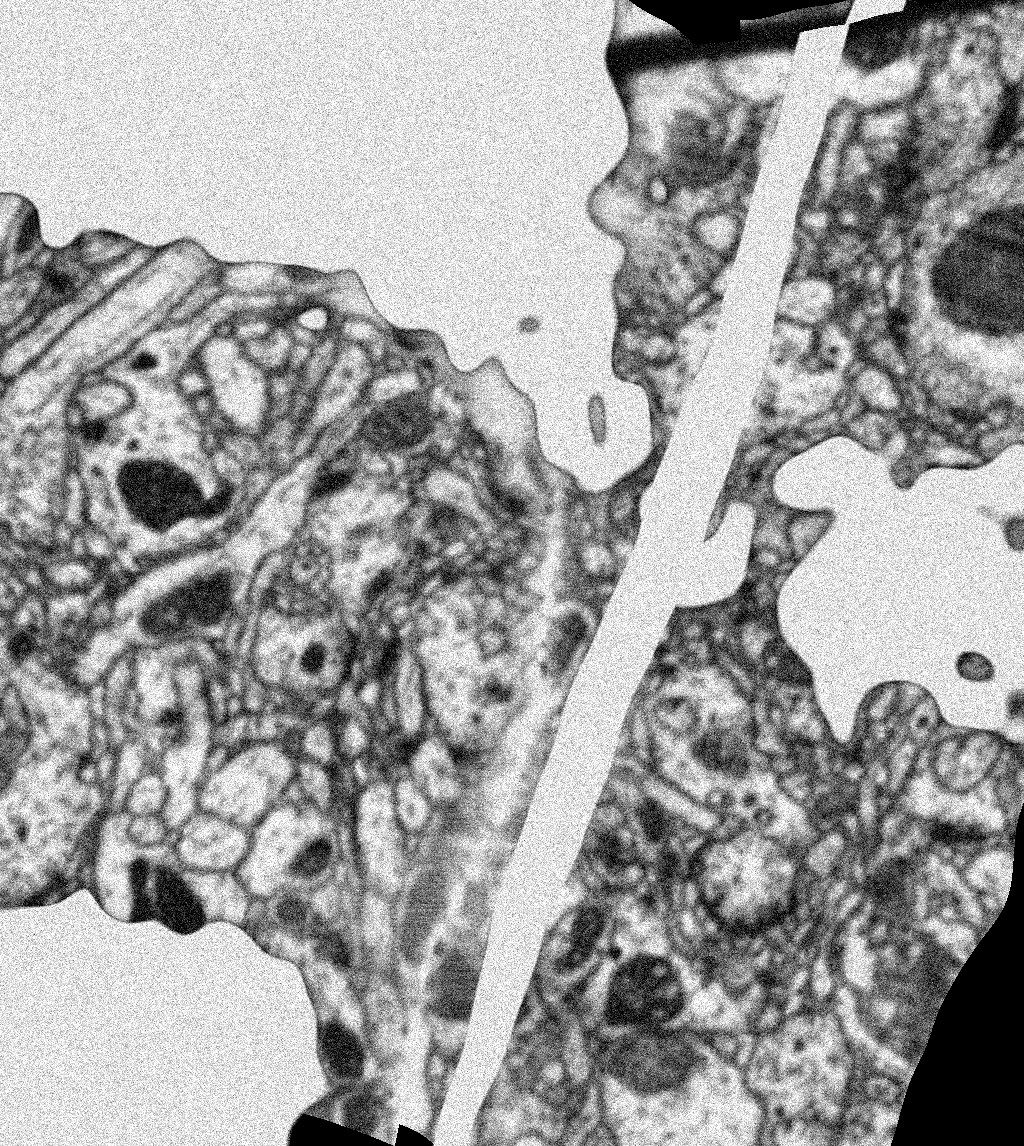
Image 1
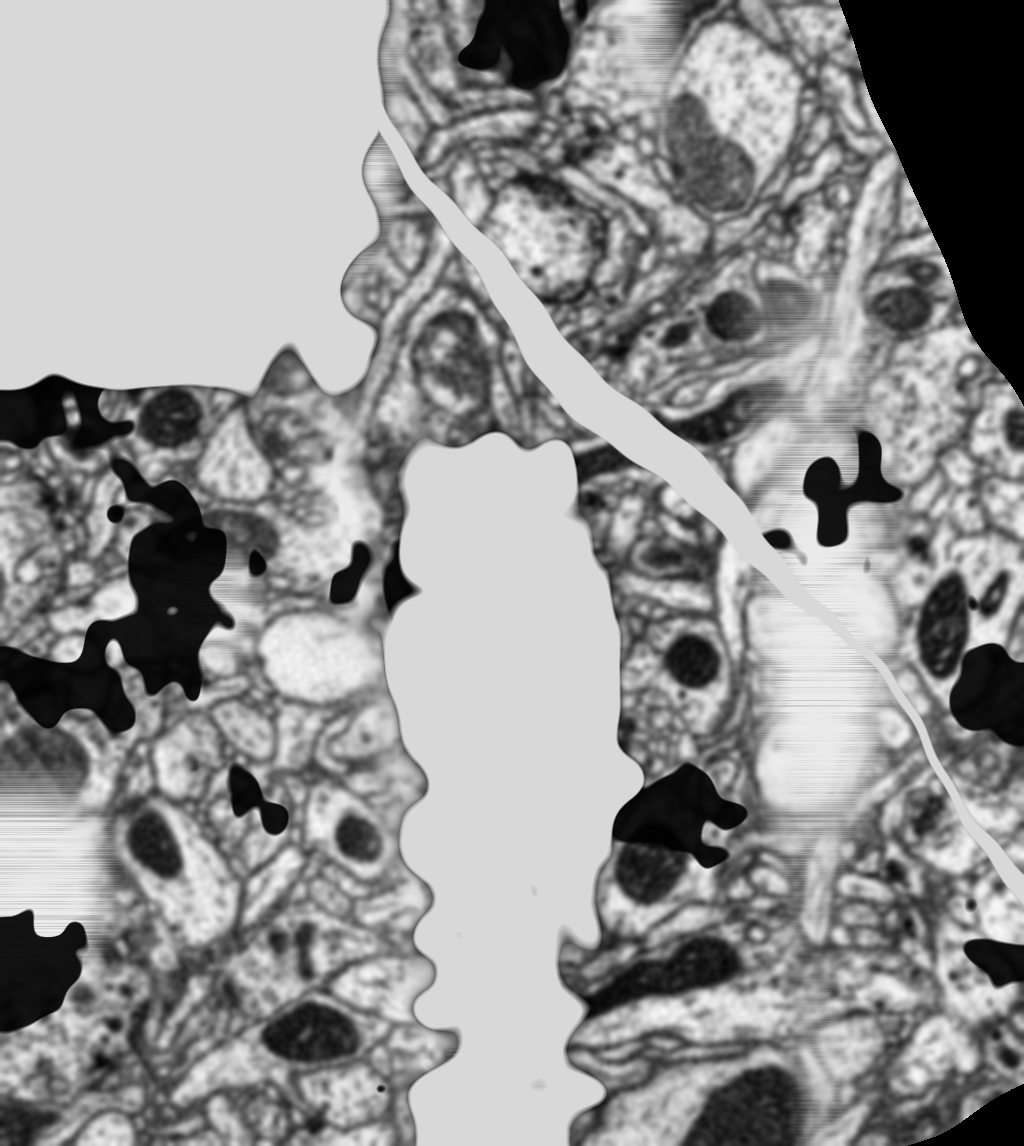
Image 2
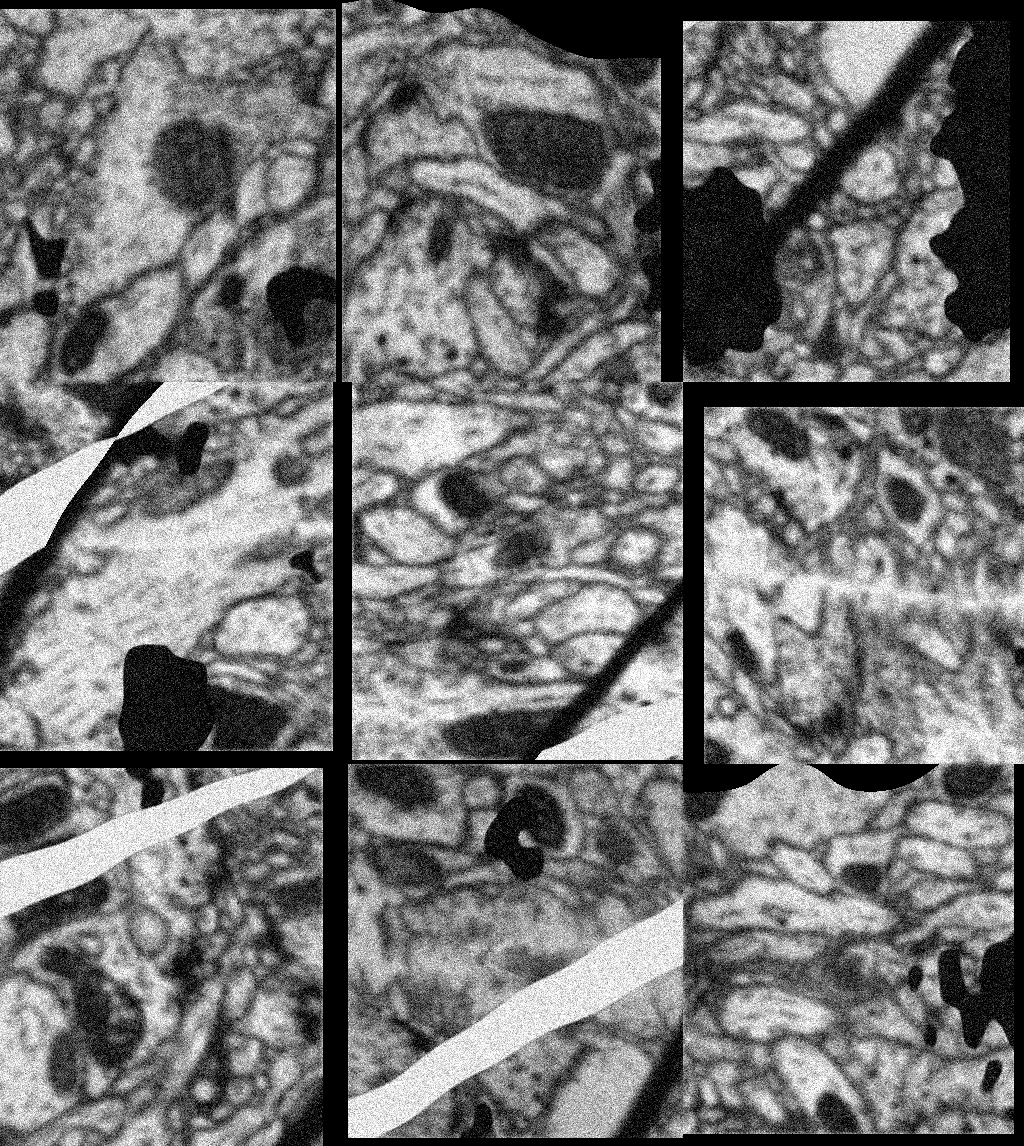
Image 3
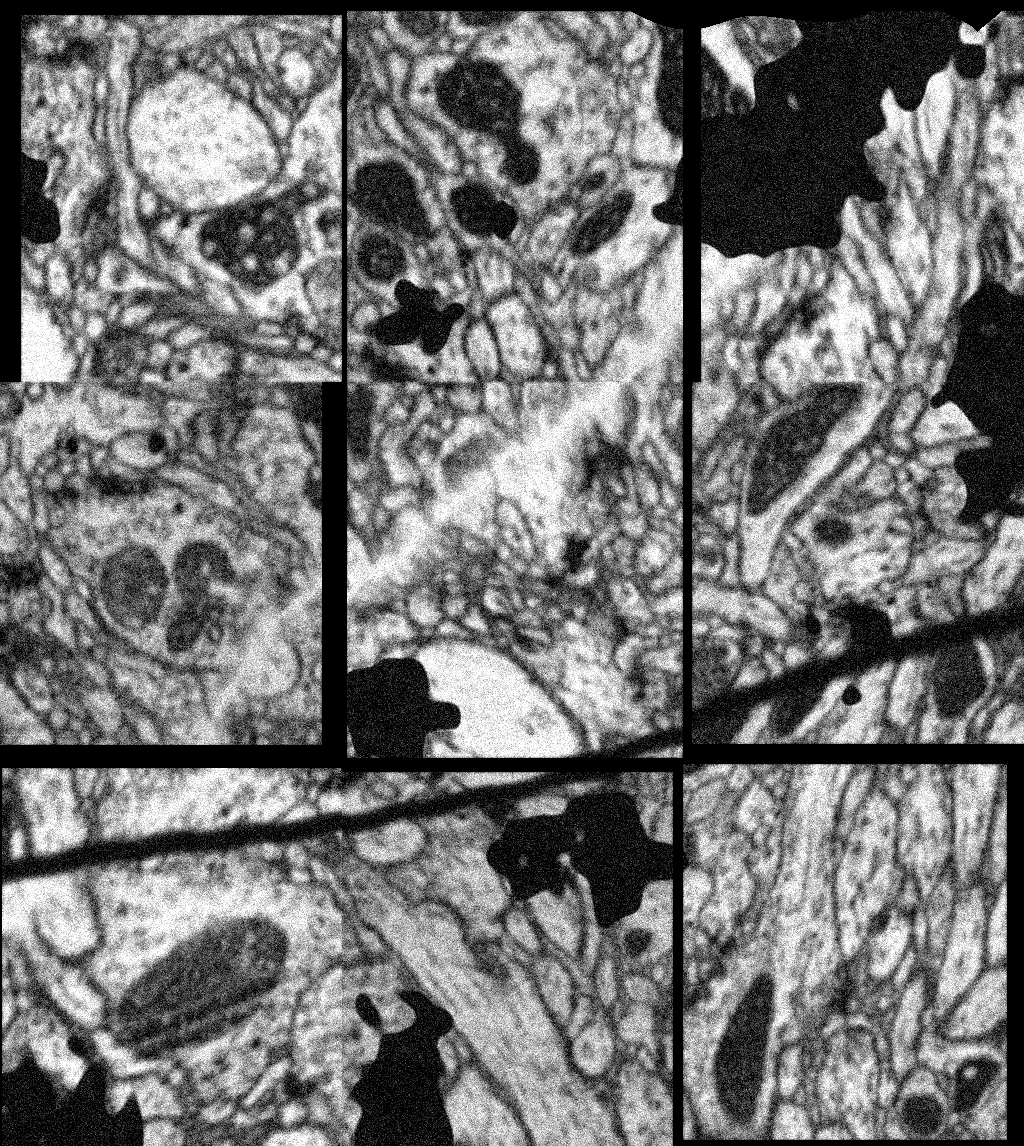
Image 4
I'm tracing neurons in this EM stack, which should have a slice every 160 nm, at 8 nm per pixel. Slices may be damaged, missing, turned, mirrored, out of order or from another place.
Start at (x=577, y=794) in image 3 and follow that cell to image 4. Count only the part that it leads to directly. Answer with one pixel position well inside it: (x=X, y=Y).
(x=704, y=801)

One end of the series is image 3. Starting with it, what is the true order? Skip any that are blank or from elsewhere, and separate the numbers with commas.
3, 4, 1, 2

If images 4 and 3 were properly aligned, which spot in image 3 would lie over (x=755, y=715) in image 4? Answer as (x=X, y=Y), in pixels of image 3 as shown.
(x=537, y=780)

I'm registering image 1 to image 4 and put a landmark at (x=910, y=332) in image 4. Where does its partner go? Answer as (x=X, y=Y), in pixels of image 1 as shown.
(x=95, y=688)

